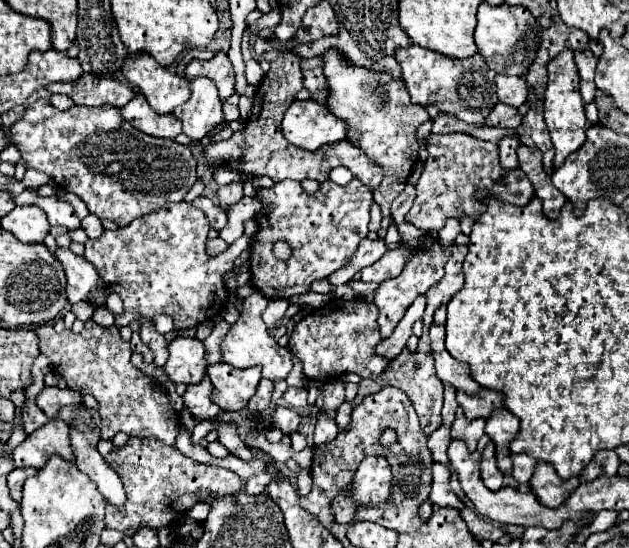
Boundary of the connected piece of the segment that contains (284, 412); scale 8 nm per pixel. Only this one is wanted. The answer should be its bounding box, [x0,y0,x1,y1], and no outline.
[272,407,298,433]

